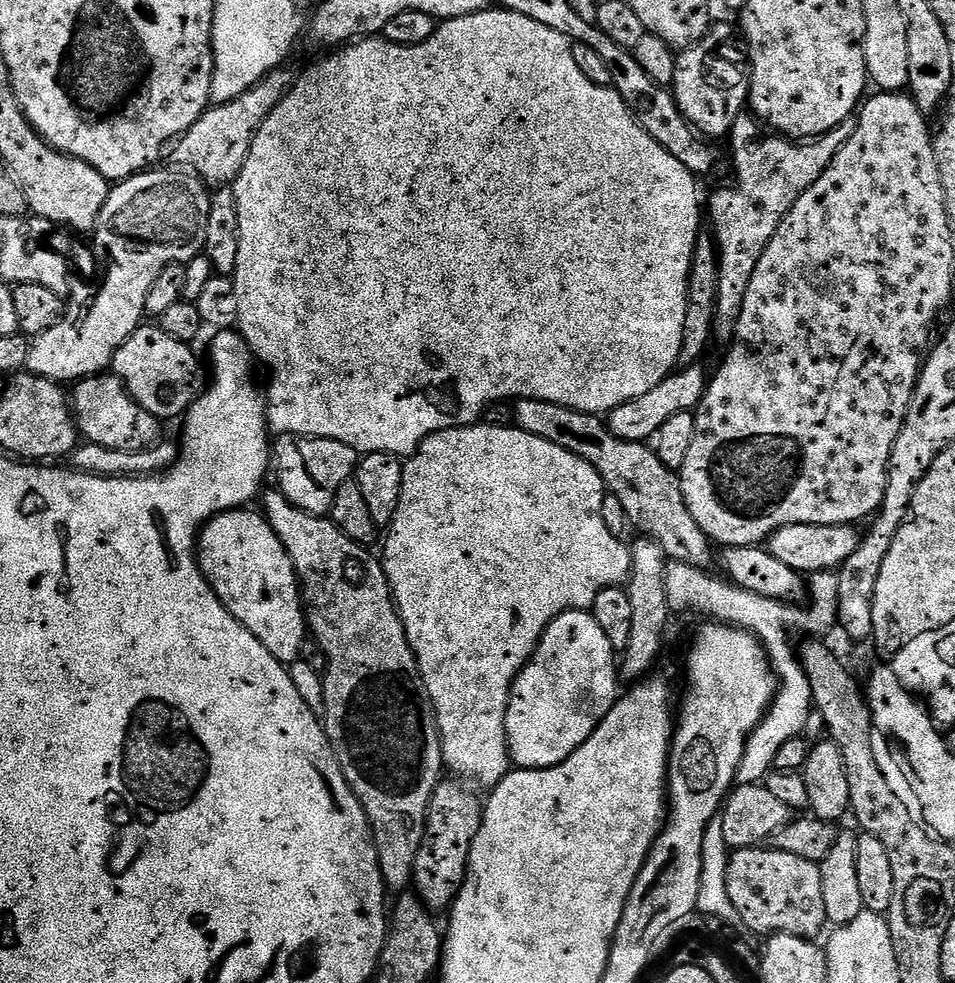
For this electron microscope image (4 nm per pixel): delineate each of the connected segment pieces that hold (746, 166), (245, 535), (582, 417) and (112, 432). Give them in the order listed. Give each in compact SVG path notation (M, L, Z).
M745 110L738 118L734 118L734 126L726 137L726 143L732 147L732 168L736 171L736 185L733 188L720 188L709 200L708 197L706 200L706 220L707 223L708 220L712 223L710 232L715 239L716 258L720 262L714 336L717 341L721 340L724 346L731 345L732 338L736 334L736 319L742 314L746 286L750 286L754 266L758 266L758 258L762 258L770 238L774 238L774 230L778 230L782 218L786 218L786 214L790 214L794 202L798 202L802 193L810 186L814 186L814 182L818 182L818 178L822 178L822 174L826 170L826 166L830 166L834 154L838 154L838 150L842 150L842 146L847 141L848 132L837 130L828 132L825 136L793 142L779 134L769 134L751 111Z
M252 510L224 512L208 521L200 529L196 542L196 561L200 563L200 573L228 613L250 630L280 664L292 666L296 659L301 659L306 643L300 581L278 534L274 534L259 511L248 511Z
M526 398L515 401L512 404L512 410L515 427L519 431L534 434L534 438L546 438L546 442L554 442L554 446L562 446L562 450L570 450L570 454L574 454L588 462L590 466L594 466L594 470L598 470L598 474L602 478L606 492L622 502L627 523L633 529L636 527L640 531L637 533L641 537L658 542L658 546L662 546L669 561L705 570L713 567L711 565L714 564L713 541L709 540L707 534L702 530L702 526L698 526L698 522L694 522L694 514L690 514L684 501L679 475L670 471L666 466L662 466L658 454L653 452L647 443L626 442L609 431L607 423L599 415L558 406L554 402Z
M101 374L75 381L70 392L72 414L76 417L79 435L87 443L106 446L106 450L142 450L161 439L162 422L150 410L142 410L117 376Z

